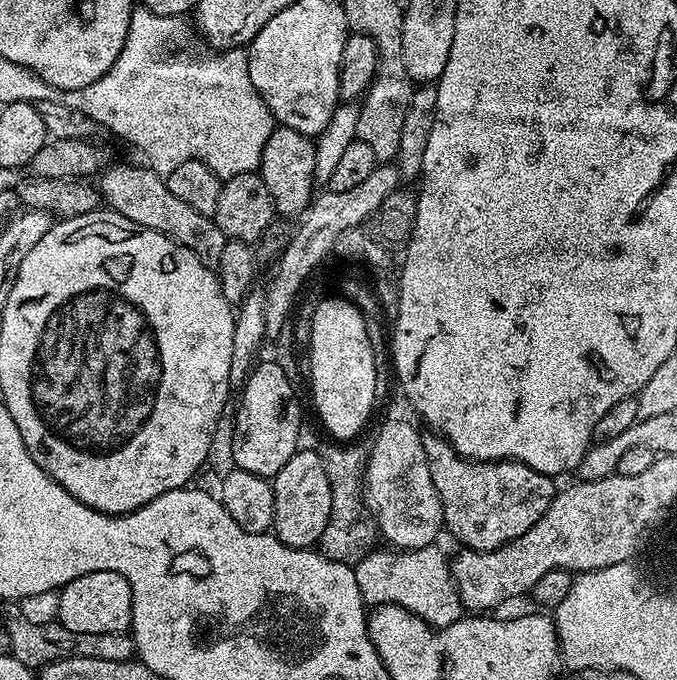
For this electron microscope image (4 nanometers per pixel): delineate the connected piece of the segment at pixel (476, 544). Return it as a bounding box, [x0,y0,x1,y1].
[424,434,558,552]

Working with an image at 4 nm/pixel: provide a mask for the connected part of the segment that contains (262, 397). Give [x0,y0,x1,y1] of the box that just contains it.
[232,361,301,478]

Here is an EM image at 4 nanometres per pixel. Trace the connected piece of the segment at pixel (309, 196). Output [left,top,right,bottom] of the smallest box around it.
[258,127,317,218]

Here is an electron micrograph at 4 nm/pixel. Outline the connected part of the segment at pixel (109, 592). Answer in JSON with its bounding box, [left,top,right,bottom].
[56,568,132,634]

